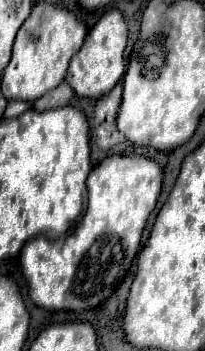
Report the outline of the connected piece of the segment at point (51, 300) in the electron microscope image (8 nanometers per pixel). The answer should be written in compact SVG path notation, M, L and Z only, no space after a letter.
M114 154L102 160L88 176L88 206L82 220L62 238L50 240L44 236L30 238L20 252L20 266L28 280L28 294L34 304L46 310L90 310L102 304L124 280L132 260L136 258L142 230L162 190L162 168L152 158Z

